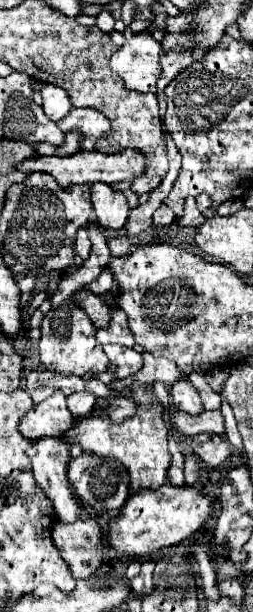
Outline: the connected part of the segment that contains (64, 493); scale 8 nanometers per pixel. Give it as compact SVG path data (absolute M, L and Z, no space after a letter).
M37 439L27 455L33 463L33 475L37 483L43 487L45 495L53 501L57 517L61 523L79 521L79 505L73 497L73 491L67 481L67 465L69 465L69 445L61 439Z

